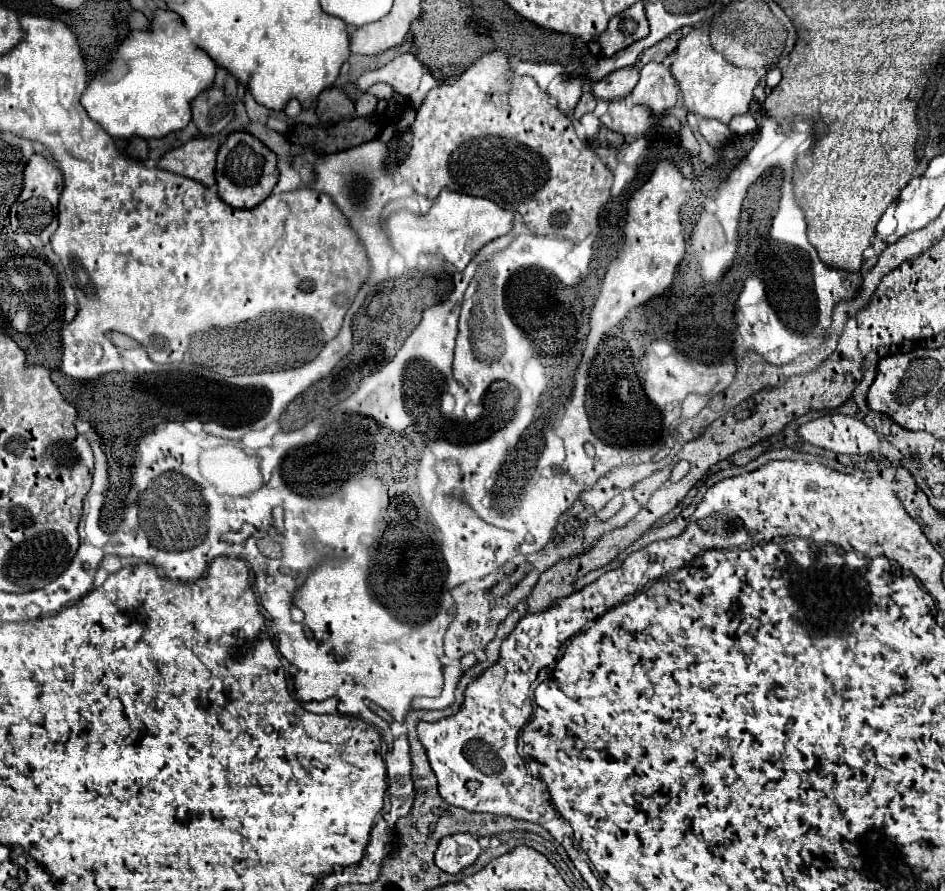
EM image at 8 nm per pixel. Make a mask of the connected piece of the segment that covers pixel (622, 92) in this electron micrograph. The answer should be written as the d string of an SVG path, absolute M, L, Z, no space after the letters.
M623 67L619 71L613 71L611 75L607 75L607 79L601 79L599 83L593 85L593 95L595 99L603 99L603 101L617 101L617 99L625 99L635 83L639 79L639 67Z

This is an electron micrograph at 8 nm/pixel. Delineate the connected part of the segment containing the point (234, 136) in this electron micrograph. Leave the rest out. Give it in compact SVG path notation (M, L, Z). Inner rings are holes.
M233 131L221 143L217 153L217 169L215 179L219 187L219 197L235 207L235 209L251 209L267 199L277 185L279 169L277 169L277 155L265 147L257 137L247 131Z

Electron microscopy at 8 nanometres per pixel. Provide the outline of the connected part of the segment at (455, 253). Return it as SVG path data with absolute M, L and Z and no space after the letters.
M443 189L439 197L433 201L433 207L427 211L427 215L415 215L411 211L395 211L391 217L385 219L383 227L387 231L387 237L391 239L391 245L405 259L407 259L407 249L409 255L439 253L445 261L453 263L459 271L463 271L481 247L485 247L487 243L491 243L501 235L507 235L513 229L513 213L501 209L497 203L489 199Z

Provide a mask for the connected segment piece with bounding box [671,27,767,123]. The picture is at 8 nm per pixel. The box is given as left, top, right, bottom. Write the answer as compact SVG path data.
M693 27L689 35L681 37L675 49L675 61L671 65L671 73L679 83L685 109L699 115L717 119L721 123L729 123L735 115L743 115L749 111L749 103L753 99L753 89L765 77L767 69L747 69L731 65L723 55L719 55L711 47L709 35L705 35L705 27Z

